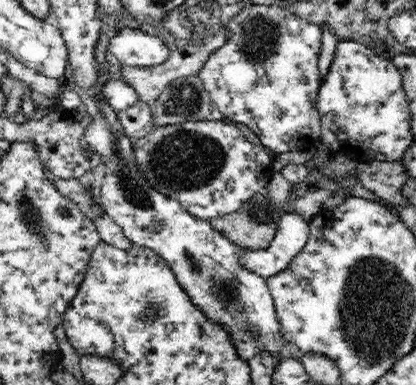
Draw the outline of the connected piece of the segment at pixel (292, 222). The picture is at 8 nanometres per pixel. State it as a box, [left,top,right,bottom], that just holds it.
[236,213,310,279]

